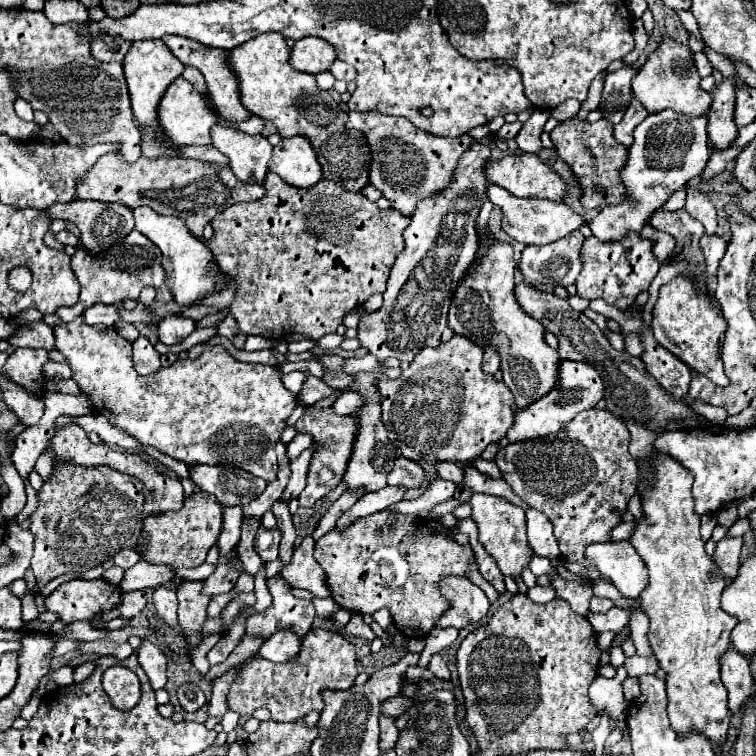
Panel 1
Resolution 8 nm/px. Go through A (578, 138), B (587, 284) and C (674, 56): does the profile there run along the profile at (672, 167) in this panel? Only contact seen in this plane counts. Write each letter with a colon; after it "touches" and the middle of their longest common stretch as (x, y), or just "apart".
A: touches (622, 183)
B: touches (615, 239)
C: touches (678, 113)

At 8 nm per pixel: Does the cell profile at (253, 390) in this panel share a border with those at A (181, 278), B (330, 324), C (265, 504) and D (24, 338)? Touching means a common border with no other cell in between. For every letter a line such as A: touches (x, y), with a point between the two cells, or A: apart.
A: apart
B: apart
C: touches (277, 462)
D: touches (54, 337)

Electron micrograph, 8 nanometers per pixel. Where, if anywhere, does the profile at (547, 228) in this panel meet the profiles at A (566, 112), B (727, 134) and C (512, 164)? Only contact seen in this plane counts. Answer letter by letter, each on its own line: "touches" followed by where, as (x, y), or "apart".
A: apart
B: apart
C: touches (523, 197)

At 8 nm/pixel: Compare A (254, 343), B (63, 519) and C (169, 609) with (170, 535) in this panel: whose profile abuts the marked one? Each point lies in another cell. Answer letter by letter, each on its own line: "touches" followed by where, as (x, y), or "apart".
A: apart
B: touches (141, 527)
C: apart

